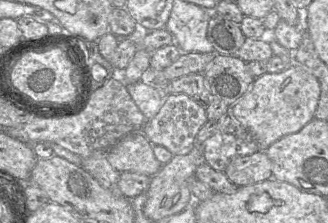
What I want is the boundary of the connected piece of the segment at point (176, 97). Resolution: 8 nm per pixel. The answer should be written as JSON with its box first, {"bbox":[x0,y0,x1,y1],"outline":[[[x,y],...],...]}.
{"bbox":[142,93,207,155],"outline":[[[184,93],[166,94],[157,114],[146,120],[142,132],[153,145],[167,148],[173,155],[186,153],[194,145],[201,127],[207,122],[206,109]]]}

